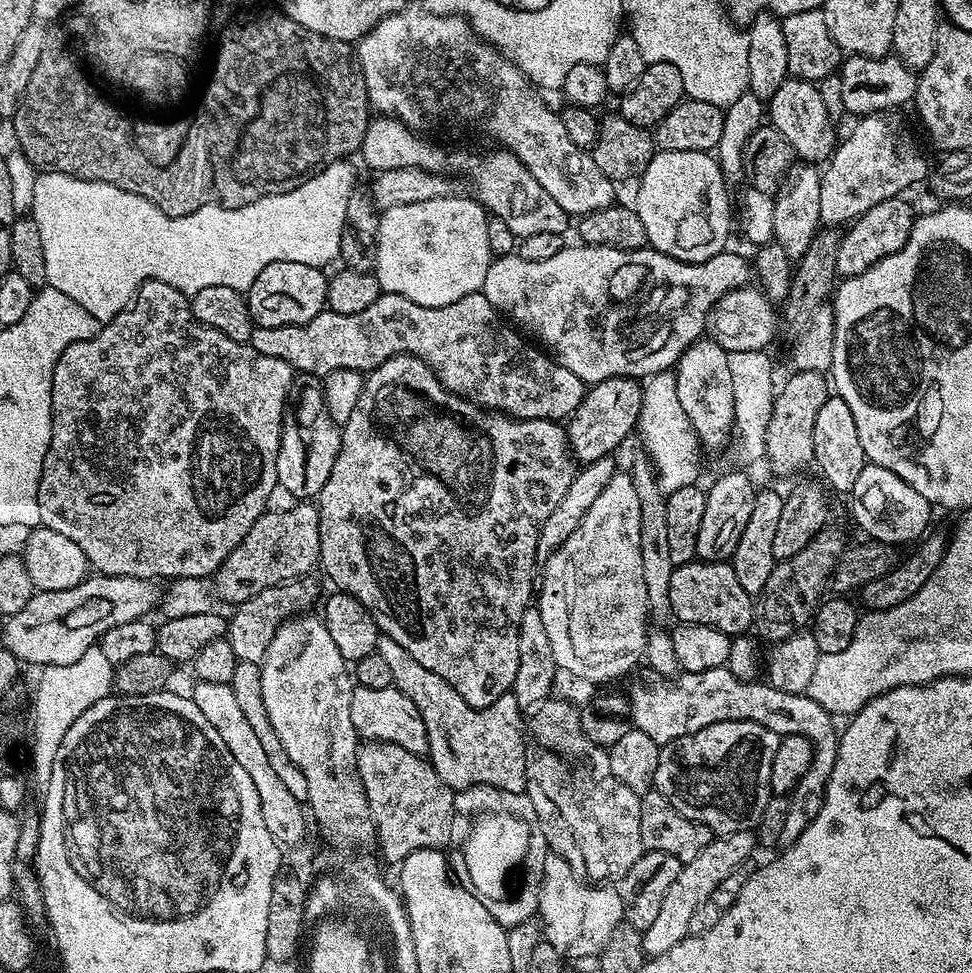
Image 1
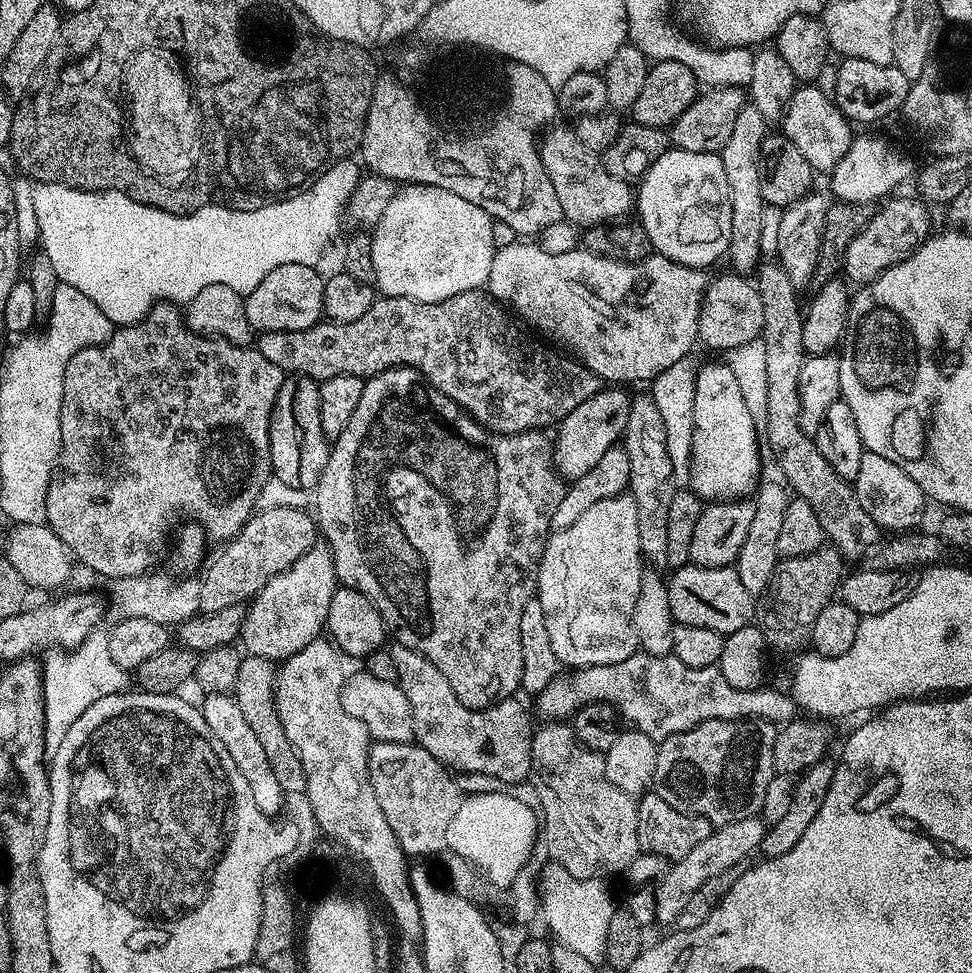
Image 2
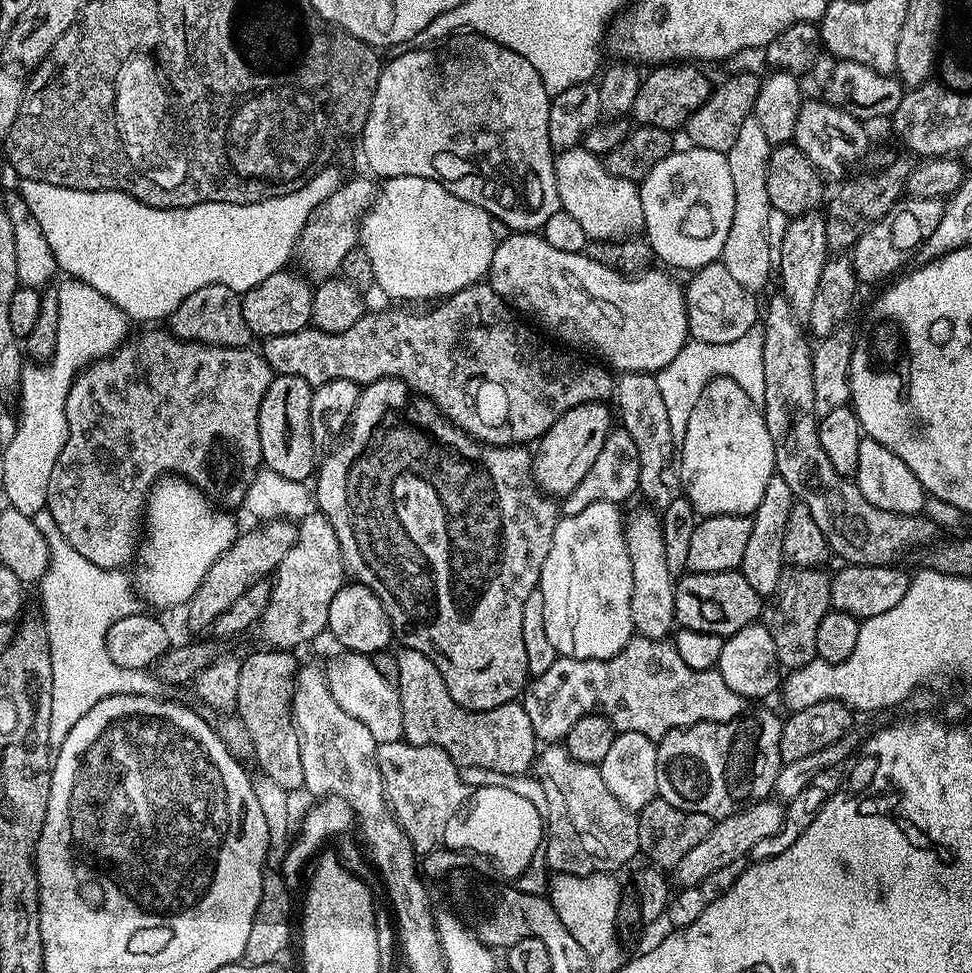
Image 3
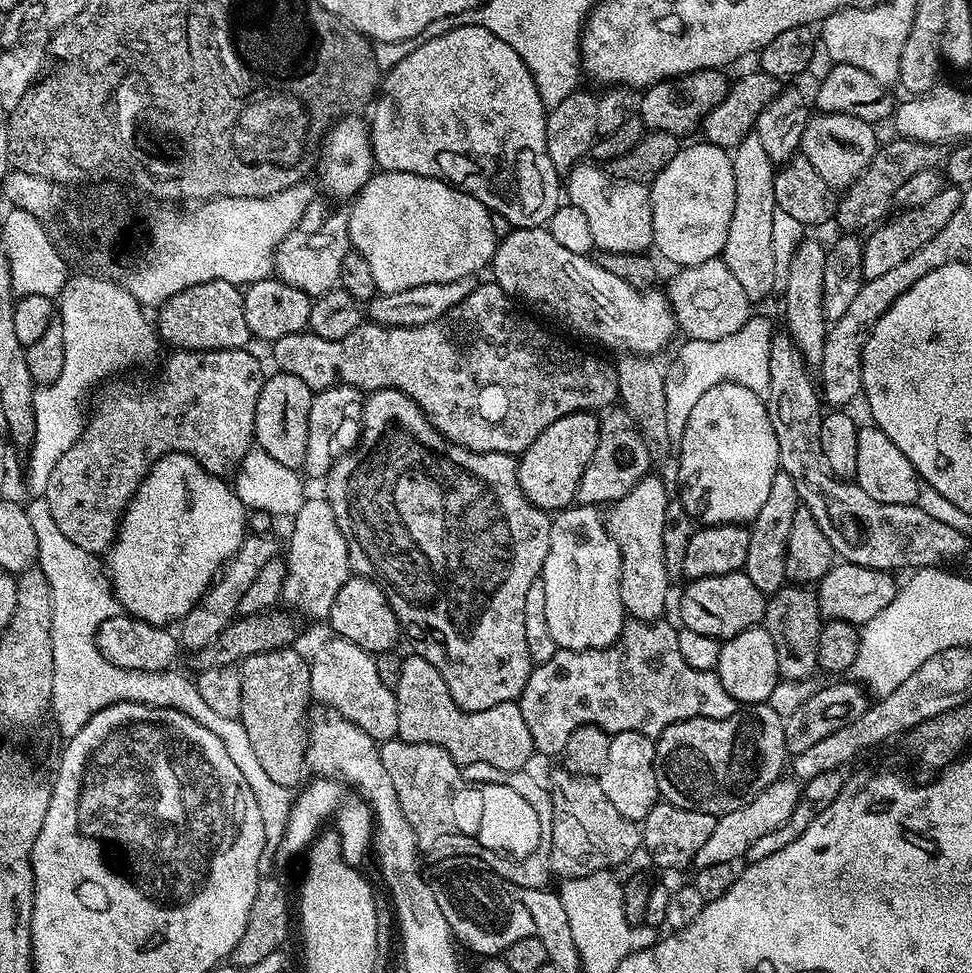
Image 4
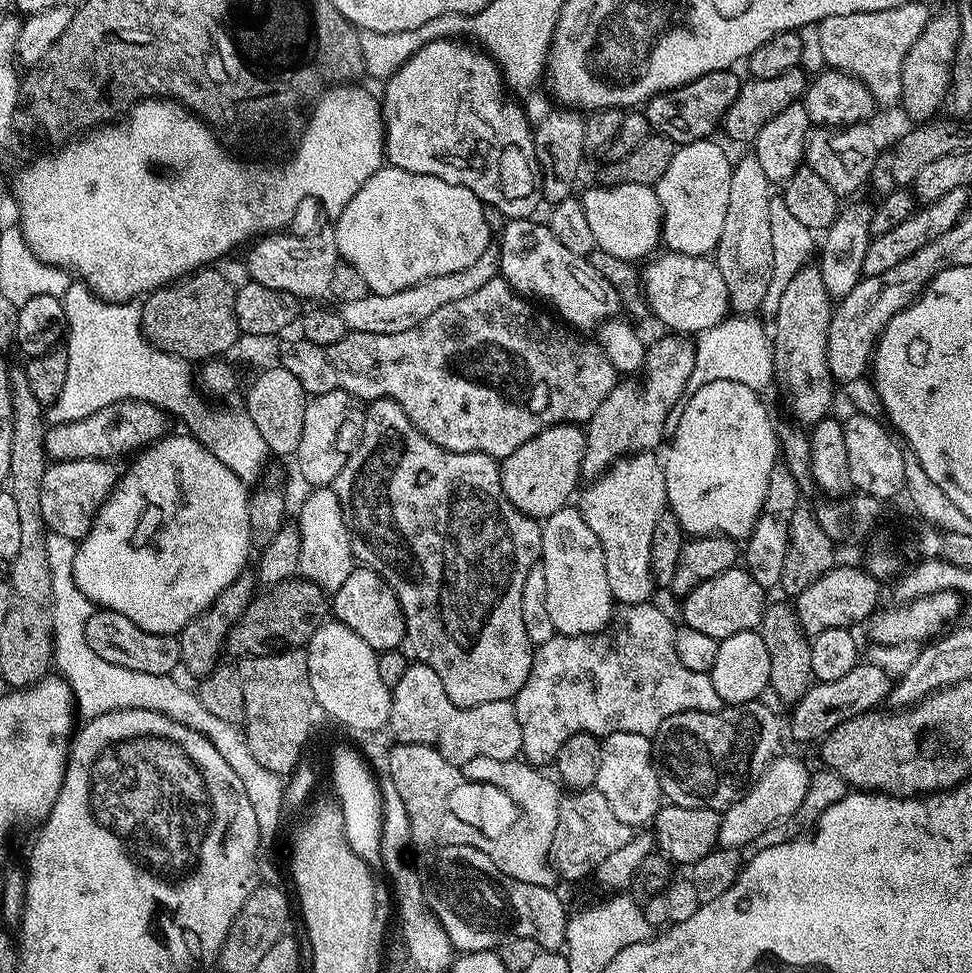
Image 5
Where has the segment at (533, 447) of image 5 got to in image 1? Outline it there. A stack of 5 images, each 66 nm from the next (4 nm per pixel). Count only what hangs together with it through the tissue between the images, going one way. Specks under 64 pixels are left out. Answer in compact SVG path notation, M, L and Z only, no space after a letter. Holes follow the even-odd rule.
M631 376L606 378L606 382L591 385L582 402L567 421L568 447L581 465L592 464L603 456L612 456L615 448L637 431L642 410L643 387L639 379Z

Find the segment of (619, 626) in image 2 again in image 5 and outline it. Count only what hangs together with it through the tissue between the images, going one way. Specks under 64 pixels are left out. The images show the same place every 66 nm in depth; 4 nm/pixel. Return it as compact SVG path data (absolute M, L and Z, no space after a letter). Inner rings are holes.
M565 506L543 521L540 555L546 574L546 610L561 636L589 636L612 620L614 601L606 580L606 558L598 534L586 526L579 507Z

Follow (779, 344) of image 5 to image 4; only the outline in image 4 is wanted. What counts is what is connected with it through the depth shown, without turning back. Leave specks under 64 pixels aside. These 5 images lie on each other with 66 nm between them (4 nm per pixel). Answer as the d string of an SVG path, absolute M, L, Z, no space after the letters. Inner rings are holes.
M804 238L794 250L790 262L789 276L784 286L784 320L788 323L786 332L791 336L809 365L819 366L824 353L824 340L828 337L829 325L822 310L822 284L826 267L828 248L816 240Z

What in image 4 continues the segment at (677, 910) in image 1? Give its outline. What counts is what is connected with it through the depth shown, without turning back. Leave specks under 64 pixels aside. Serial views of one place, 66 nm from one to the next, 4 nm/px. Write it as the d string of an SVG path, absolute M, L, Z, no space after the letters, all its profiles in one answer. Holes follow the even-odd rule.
M789 779L776 780L770 786L766 786L766 790L762 790L762 794L758 794L758 798L751 800L746 806L730 810L725 816L719 817L714 826L714 834L710 834L702 850L698 850L694 861L695 867L701 869L714 866L718 862L740 860L746 854L746 850L750 850L750 845L758 842L758 838L762 838L762 834L770 834L770 830L781 828L786 818L794 814L794 806L800 797L801 785L795 779Z

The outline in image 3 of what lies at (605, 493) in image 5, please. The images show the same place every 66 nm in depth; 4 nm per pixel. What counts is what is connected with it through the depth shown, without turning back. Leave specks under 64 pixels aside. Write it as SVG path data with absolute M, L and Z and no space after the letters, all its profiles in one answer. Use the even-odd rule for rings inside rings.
M651 511L648 512L636 512L632 517L629 515L624 529L624 537L628 540L630 550L630 566L634 570L630 618L633 629L639 635L651 640L662 640L673 631L676 624L674 610L676 586L674 577L666 566L666 546L662 546L662 526L659 519Z

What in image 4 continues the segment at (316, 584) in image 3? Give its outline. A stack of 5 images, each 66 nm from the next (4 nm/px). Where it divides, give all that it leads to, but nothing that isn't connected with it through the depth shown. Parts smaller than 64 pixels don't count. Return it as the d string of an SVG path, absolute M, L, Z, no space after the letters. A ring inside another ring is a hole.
M327 498L305 499L301 509L291 517L290 524L292 537L288 540L288 573L284 583L283 603L288 603L293 613L301 612L312 620L327 621L334 606L334 598L338 598L338 590L342 590L350 575L346 538L342 538L342 530L338 530L334 510Z

